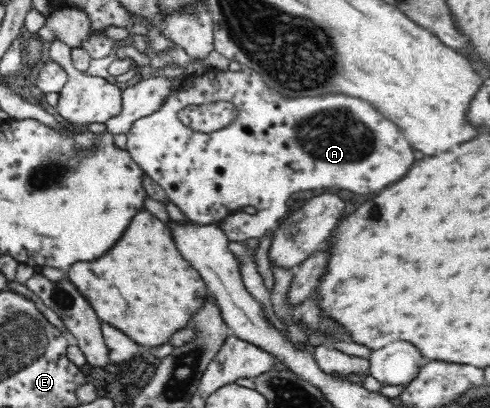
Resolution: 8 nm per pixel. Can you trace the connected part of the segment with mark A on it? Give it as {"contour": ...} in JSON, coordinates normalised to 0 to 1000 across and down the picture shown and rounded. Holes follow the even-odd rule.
{"contour":[[[500,164],[482,176],[431,167],[404,189],[378,186],[369,208],[371,218],[357,213],[324,272],[269,304],[257,326],[257,370],[390,544],[408,551],[451,544],[498,502],[545,512],[614,466],[694,461],[737,478],[778,471],[822,439],[847,400],[845,368],[810,306],[733,240],[700,230],[578,238],[545,213],[524,176]],[[445,248],[476,252],[484,262],[484,287],[449,321],[390,321],[363,289],[365,270],[384,257]]]}

